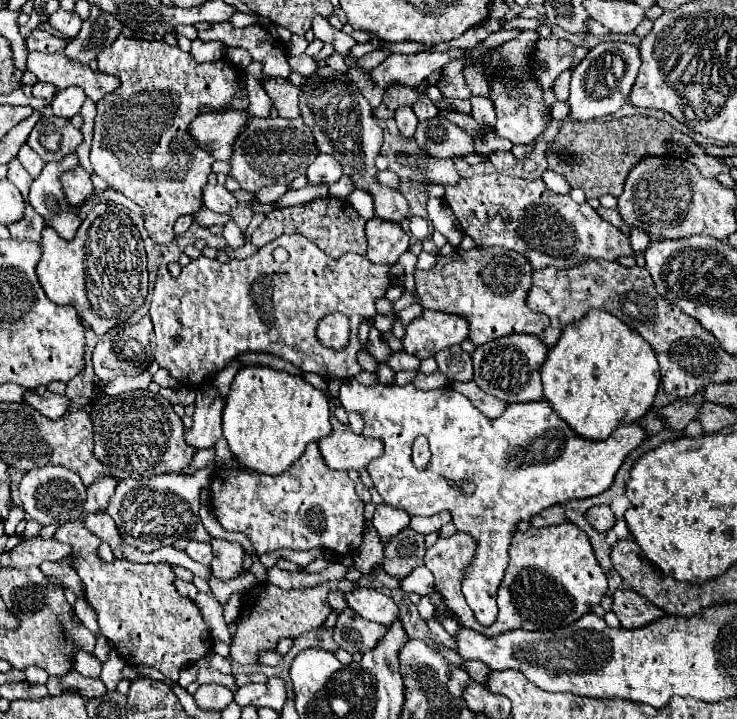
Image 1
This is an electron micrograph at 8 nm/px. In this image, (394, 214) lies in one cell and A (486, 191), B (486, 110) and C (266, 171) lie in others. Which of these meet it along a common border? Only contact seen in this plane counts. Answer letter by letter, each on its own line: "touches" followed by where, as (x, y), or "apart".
A: apart
B: apart
C: touches (310, 132)

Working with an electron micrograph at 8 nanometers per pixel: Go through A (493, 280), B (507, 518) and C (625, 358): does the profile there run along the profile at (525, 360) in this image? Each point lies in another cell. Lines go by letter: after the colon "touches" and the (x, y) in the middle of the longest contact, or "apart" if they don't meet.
A: touches (510, 335)
B: touches (525, 401)
C: touches (540, 374)

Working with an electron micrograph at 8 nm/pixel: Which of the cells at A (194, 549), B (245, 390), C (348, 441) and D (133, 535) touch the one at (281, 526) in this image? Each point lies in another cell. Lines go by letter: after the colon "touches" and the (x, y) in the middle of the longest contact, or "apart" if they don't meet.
A: apart
B: touches (289, 466)
C: touches (325, 461)
D: touches (211, 476)

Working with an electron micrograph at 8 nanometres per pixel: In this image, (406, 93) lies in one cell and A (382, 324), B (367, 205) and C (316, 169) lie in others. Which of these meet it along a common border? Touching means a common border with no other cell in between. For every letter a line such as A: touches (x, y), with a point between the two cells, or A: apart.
A: apart
B: apart
C: apart

